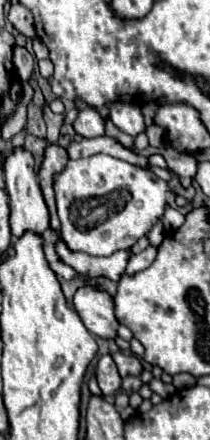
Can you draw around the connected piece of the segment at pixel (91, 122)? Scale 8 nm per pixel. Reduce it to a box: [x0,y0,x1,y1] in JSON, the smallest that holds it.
[73,107,105,137]

